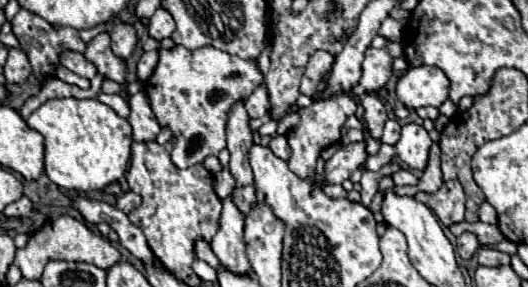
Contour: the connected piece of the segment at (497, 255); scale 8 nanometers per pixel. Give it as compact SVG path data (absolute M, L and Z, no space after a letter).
M480 247L478 249L478 263L486 265L486 267L496 267L496 265L510 265L510 255L496 251L496 249L488 249L488 247Z

